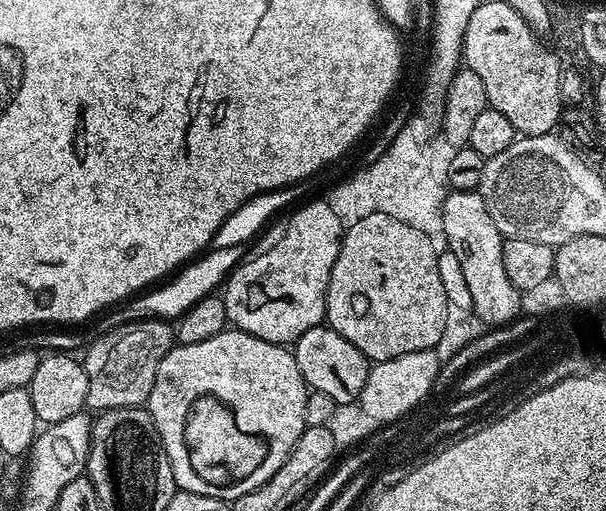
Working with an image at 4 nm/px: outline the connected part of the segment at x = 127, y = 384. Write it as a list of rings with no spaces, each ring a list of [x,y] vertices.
[[[165,319],[134,320],[95,337],[84,355],[88,374],[86,408],[95,408],[95,413],[101,414],[107,408],[137,408],[145,405],[156,382],[156,370],[160,370],[160,362],[168,355],[176,340],[171,325]]]

